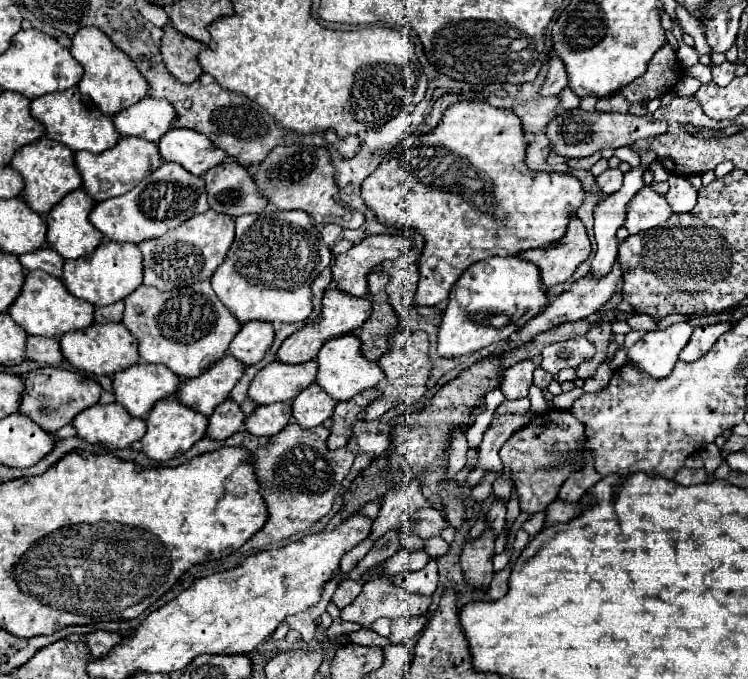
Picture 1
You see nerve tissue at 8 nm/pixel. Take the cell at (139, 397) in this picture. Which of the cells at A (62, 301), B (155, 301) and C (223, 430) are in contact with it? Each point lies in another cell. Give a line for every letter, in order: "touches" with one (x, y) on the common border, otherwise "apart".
A: apart
B: touches (165, 367)
C: apart

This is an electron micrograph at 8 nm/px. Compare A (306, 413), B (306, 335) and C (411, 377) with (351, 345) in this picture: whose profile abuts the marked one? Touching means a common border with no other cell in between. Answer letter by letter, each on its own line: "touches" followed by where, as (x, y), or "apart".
A: touches (326, 392)
B: touches (331, 338)
C: touches (383, 373)

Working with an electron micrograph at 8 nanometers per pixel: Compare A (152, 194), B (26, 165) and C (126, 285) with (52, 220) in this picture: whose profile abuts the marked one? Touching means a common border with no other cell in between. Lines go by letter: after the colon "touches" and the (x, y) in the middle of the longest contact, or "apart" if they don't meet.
A: touches (93, 224)
B: touches (61, 199)
C: touches (84, 255)

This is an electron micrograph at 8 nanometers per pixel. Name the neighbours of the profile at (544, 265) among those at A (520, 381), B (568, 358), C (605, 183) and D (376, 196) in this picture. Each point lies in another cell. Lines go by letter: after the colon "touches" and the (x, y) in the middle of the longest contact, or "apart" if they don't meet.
A: apart
B: apart
C: apart
D: touches (549, 244)

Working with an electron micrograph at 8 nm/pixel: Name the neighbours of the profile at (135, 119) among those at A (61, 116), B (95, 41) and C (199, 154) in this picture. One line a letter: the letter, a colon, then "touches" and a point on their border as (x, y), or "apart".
A: touches (115, 127)
B: touches (129, 106)
C: touches (163, 135)

